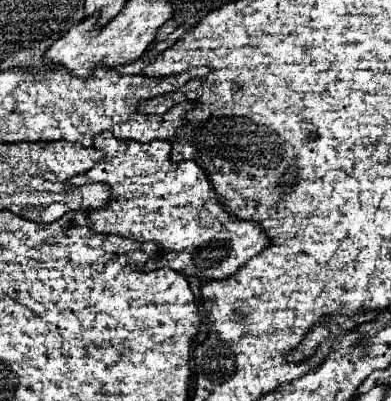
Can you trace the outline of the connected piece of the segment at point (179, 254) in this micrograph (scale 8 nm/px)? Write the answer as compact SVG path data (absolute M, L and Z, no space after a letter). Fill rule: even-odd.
M102 132L94 138L94 146L104 154L102 160L78 178L70 178L70 182L74 186L90 182L110 184L110 204L102 210L88 210L88 218L98 232L156 242L168 252L168 256L148 262L146 270L166 266L200 280L226 280L250 258L270 248L270 238L266 238L258 222L240 220L222 206L210 186L210 174L202 166L188 160L182 164L172 162L172 142L122 142L122 138Z

